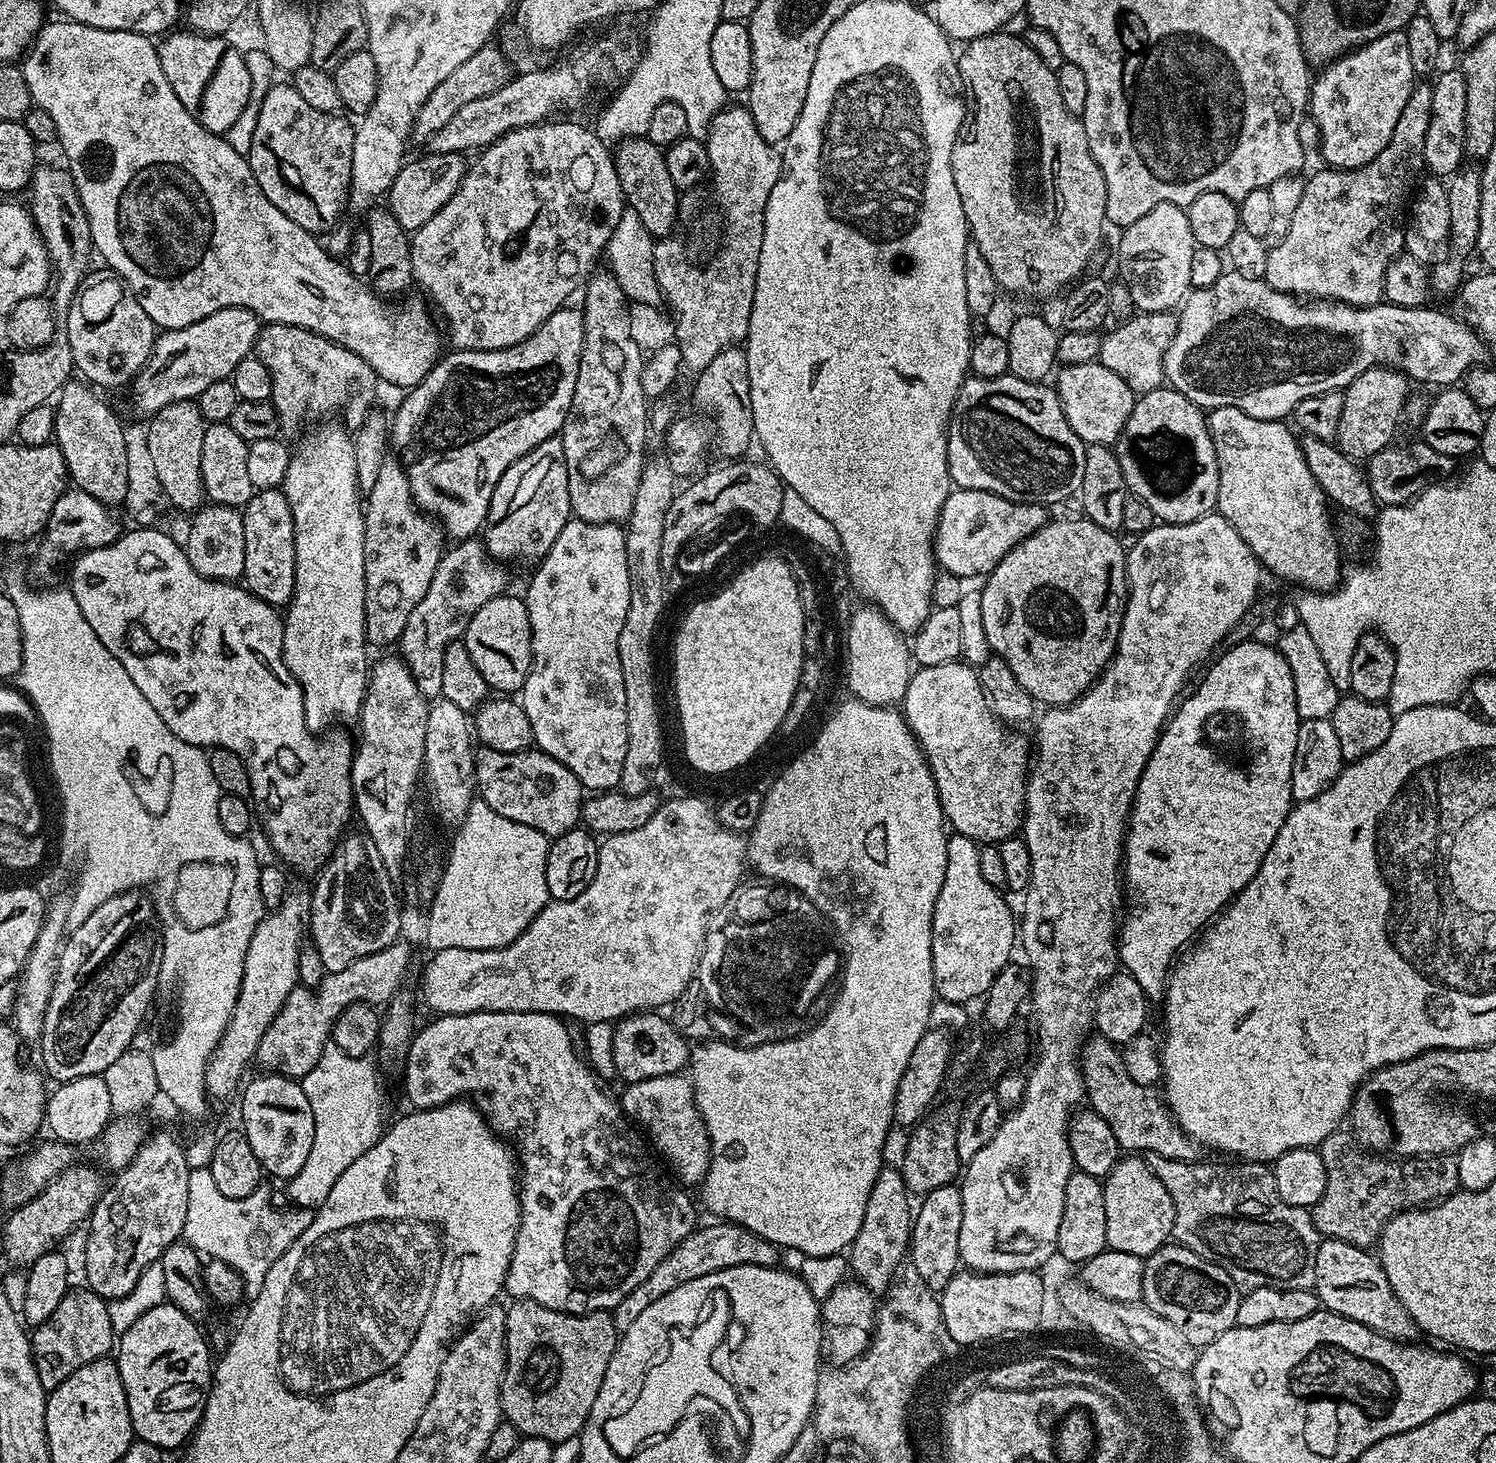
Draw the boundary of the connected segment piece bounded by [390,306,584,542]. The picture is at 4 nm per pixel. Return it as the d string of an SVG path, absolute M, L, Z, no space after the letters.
M565 306L554 314L550 314L550 318L546 318L546 322L542 322L542 326L535 334L522 342L518 342L515 348L478 350L477 352L452 350L449 351L449 356L448 353L441 355L440 359L432 365L432 369L422 378L422 382L405 395L408 397L401 402L396 417L393 418L392 416L390 420L390 444L394 450L396 447L397 454L395 453L395 455L398 457L405 474L408 475L413 502L421 512L433 518L439 518L447 535L453 541L471 540L485 527L490 498L494 494L494 486L498 486L502 474L506 474L506 470L514 462L518 462L523 456L530 454L530 450L534 450L542 442L553 439L561 431L570 410L571 399L574 398L574 382L578 382L578 366L580 365L583 345L583 311L576 309L575 312L572 306Z

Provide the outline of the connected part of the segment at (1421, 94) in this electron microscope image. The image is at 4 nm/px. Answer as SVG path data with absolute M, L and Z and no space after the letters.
M1417 83L1410 98L1406 98L1402 118L1398 118L1398 126L1394 126L1394 134L1390 134L1390 142L1384 147L1382 154L1378 154L1361 168L1321 167L1321 172L1304 180L1302 202L1298 202L1298 210L1294 210L1294 218L1290 218L1290 230L1286 230L1284 240L1275 241L1269 247L1266 258L1268 276L1273 281L1280 280L1276 282L1283 291L1300 298L1319 298L1351 304L1353 308L1368 308L1385 299L1384 276L1388 264L1405 251L1405 221L1402 217L1414 192L1412 171L1416 164L1418 168L1418 157L1426 146L1431 101L1432 84Z

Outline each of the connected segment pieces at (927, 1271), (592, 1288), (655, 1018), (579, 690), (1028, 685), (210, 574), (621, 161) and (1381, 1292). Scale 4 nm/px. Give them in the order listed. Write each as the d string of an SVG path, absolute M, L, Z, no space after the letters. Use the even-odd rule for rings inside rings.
M955 1183L938 1186L923 1197L914 1212L910 1266L918 1270L922 1282L937 1294L956 1276L961 1267L958 1254L958 1230L962 1230L962 1194Z
M475 1012L457 1016L437 1015L432 1019L436 1020L430 1021L424 1029L421 1027L415 1033L402 1065L404 1092L408 1095L409 1102L412 1103L411 1107L416 1110L437 1108L443 1104L451 1104L452 1101L461 1099L467 1094L480 1109L484 1119L488 1121L497 1136L507 1138L513 1145L520 1144L520 1152L518 1148L518 1164L522 1169L518 1176L520 1229L516 1235L512 1261L504 1279L507 1295L510 1294L509 1297L518 1300L533 1300L550 1310L572 1312L576 1316L584 1312L614 1310L618 1302L622 1302L622 1298L626 1298L626 1294L630 1294L630 1290L634 1290L638 1282L643 1282L650 1275L650 1270L654 1270L654 1266L658 1266L658 1262L662 1262L662 1258L666 1258L668 1252L677 1248L697 1227L696 1208L692 1205L691 1198L683 1192L685 1189L667 1171L660 1172L659 1166L656 1165L655 1155L648 1156L650 1148L645 1137L625 1116L617 1097L615 1095L612 1097L604 1089L607 1087L578 1048L578 1053L576 1053L576 1048L572 1045L572 1036L568 1033L567 1026L569 1025L561 1017L551 1016L549 1012Z
M641 1010L629 1014L613 1027L614 1064L617 1077L628 1084L646 1078L675 1076L683 1073L690 1064L690 1044L684 1041L685 1033L671 1019L663 1020L656 1010Z
M577 518L568 520L566 526L562 526L562 534L554 538L554 546L550 546L543 560L535 565L536 573L528 584L526 595L532 631L532 665L519 693L518 703L526 710L526 718L530 718L535 747L550 758L562 762L562 766L573 772L588 790L615 789L622 778L622 762L626 762L626 686L622 682L622 662L618 658L618 634L622 634L622 622L626 622L626 610L630 610L630 570L626 566L624 534L625 529L619 523L595 524Z
M1087 518L1080 520L1052 520L1049 519L1030 538L1026 538L994 570L989 572L983 581L981 592L982 625L986 632L986 639L991 651L1005 660L1006 665L1014 672L1032 699L1044 706L1059 706L1072 704L1079 696L1084 695L1095 684L1100 673L1107 668L1113 656L1116 655L1116 643L1120 633L1120 623L1124 617L1124 602L1128 598L1128 577L1126 575L1126 548L1120 545L1119 535L1115 531L1108 531L1102 526L1095 525Z
M208 502L196 509L191 520L188 541L183 541L182 544L190 566L194 566L194 570L198 570L198 574L205 576L207 580L239 581L246 566L246 530L243 511Z
M630 136L614 148L618 182L624 191L627 207L636 211L642 226L652 238L667 236L678 220L678 185L674 178L670 178L670 170L666 170L664 153L665 149L650 142L647 136Z
M1321 1239L1318 1246L1318 1258L1314 1262L1314 1278L1316 1279L1314 1285L1316 1297L1320 1299L1321 1305L1327 1311L1338 1314L1342 1318L1350 1318L1392 1340L1412 1342L1417 1339L1418 1329L1414 1318L1410 1318L1410 1314L1406 1314L1406 1306L1398 1302L1398 1294L1394 1294L1394 1290L1390 1288L1390 1278L1386 1278L1379 1259L1369 1249L1350 1246L1350 1242L1341 1240Z

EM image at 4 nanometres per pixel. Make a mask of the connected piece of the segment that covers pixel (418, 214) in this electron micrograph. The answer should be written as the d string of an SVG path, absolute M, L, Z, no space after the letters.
M459 152L423 155L417 160L409 159L405 163L398 178L394 178L392 189L386 193L387 211L392 212L394 218L398 218L400 225L409 234L426 226L426 222L430 222L430 218L434 218L434 214L438 214L438 210L442 210L442 206L450 202L450 198L454 198L466 171L465 157Z

